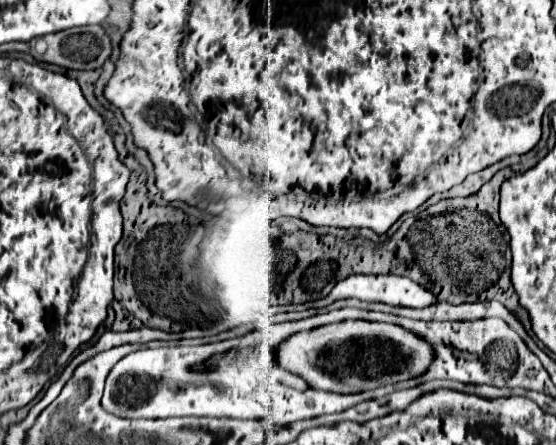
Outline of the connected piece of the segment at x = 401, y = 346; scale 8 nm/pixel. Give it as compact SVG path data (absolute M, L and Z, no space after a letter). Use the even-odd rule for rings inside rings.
M346 320L292 336L290 372L298 372L298 376L302 376L310 386L328 392L354 394L408 380L426 372L426 364L430 364L430 348L426 348L426 342L394 324Z

